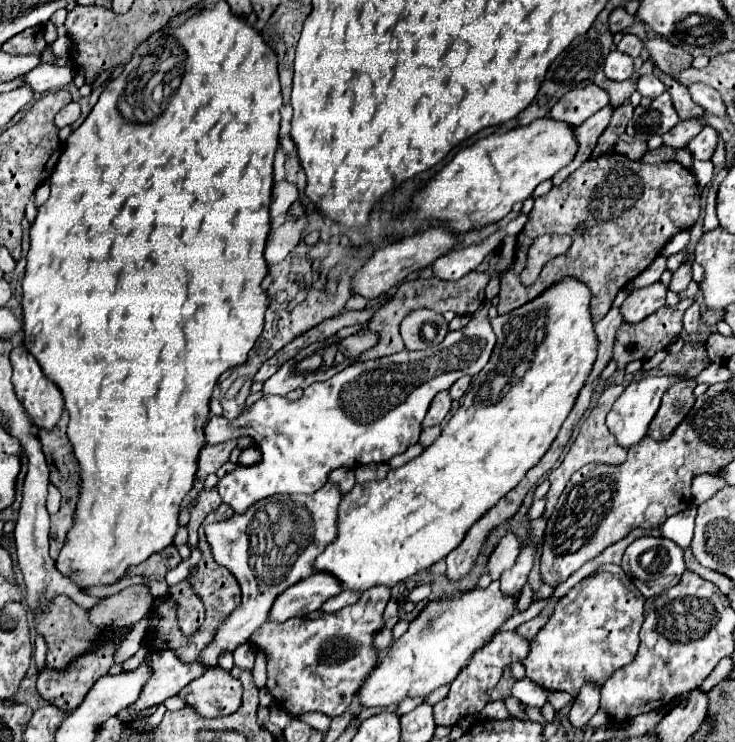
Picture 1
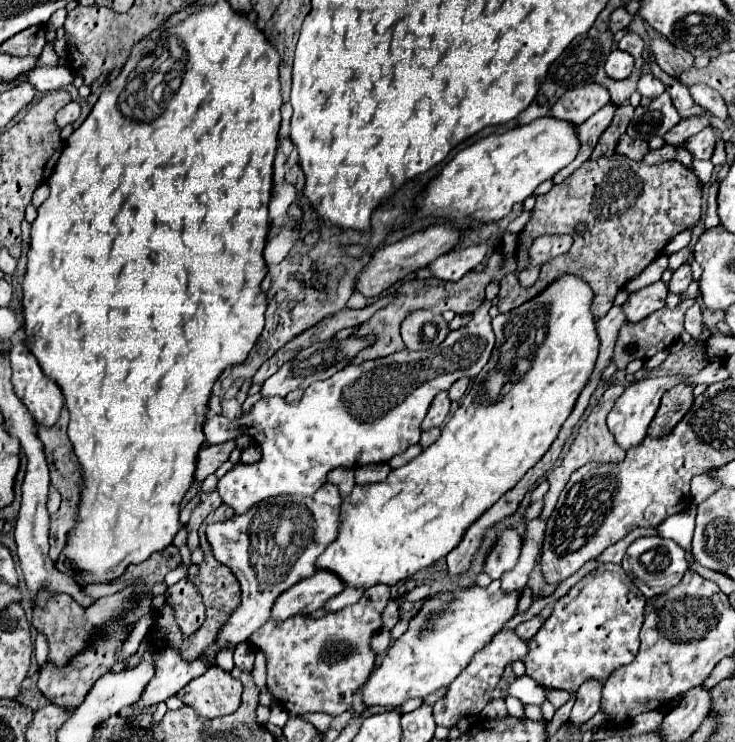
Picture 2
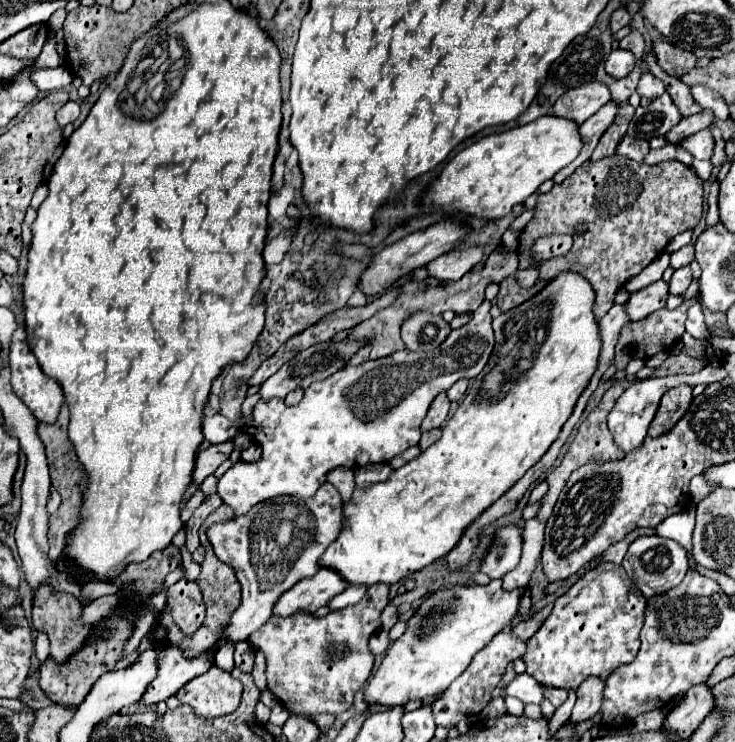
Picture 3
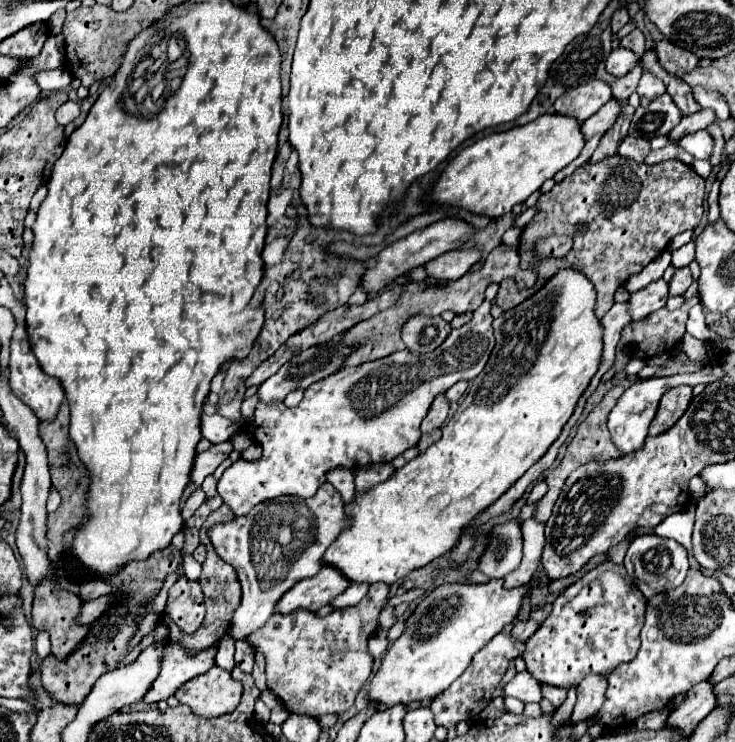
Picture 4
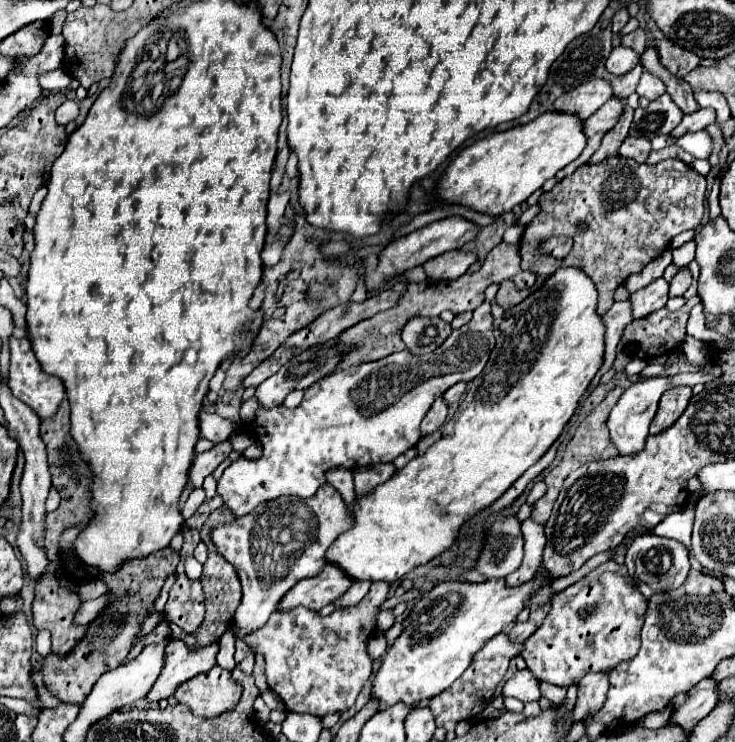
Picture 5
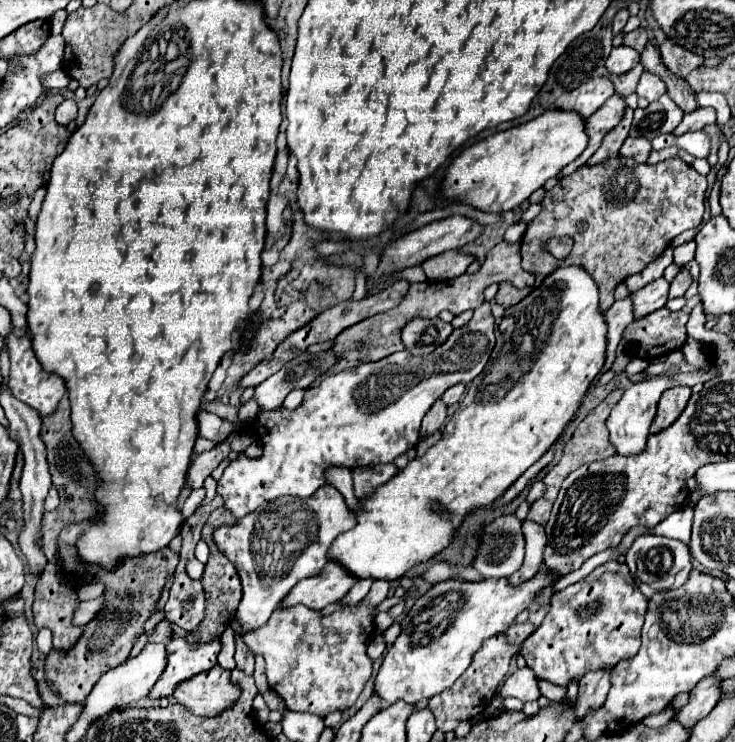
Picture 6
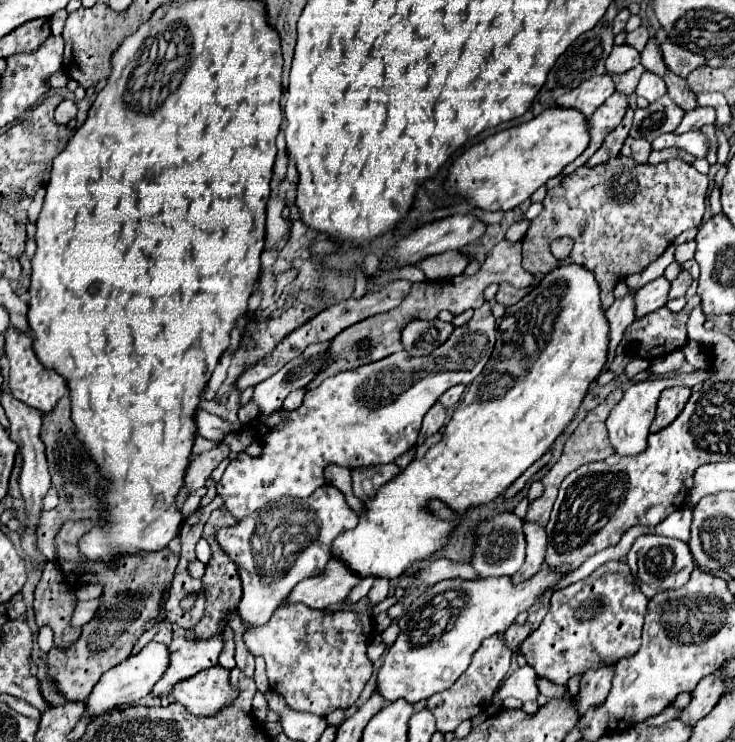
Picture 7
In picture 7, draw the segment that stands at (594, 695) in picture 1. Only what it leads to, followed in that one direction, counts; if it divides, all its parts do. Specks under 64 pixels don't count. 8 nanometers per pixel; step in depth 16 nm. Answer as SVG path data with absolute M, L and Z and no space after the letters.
M600 664L598 668L590 668L588 672L584 672L582 682L580 682L580 692L578 692L580 714L584 714L590 706L606 700L604 696L608 696L610 692L612 676L614 676L614 664Z

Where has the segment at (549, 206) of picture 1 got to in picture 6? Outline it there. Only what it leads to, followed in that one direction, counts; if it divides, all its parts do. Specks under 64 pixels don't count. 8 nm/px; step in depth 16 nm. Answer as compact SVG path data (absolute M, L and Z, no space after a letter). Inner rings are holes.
M616 156L596 166L582 166L570 176L564 176L558 186L546 192L542 200L542 212L528 224L528 230L522 238L522 268L536 276L540 282L548 272L552 272L560 264L576 264L584 266L584 270L592 272L598 288L600 288L600 308L606 312L614 302L614 288L626 276L642 272L650 262L654 262L672 240L684 230L698 228L704 216L704 200L706 200L708 180L704 174L696 172L684 160L672 158L660 162L656 166L638 164L632 158ZM570 236L574 240L574 248L566 260L556 260L548 250L548 242L552 238ZM502 282L502 284L500 284L500 290L498 290L498 294L496 294L496 302L502 304L504 308L510 308L510 306L518 304L528 292L530 292L530 290L516 290L512 284Z

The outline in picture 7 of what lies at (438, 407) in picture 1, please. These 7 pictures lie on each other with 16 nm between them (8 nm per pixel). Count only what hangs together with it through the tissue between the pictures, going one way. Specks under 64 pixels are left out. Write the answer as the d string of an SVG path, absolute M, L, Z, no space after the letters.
M436 402L436 404L428 410L428 414L424 416L424 422L422 422L422 430L420 430L416 448L418 448L420 444L424 444L424 440L426 440L428 436L436 434L436 432L444 426L444 418L446 418L446 410Z

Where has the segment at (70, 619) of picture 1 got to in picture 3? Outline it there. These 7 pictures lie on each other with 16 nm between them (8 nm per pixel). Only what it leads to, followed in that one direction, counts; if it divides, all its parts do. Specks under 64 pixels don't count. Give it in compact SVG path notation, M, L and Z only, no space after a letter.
M40 588L40 592L36 592L36 604L32 608L32 626L36 630L48 632L50 656L58 662L66 662L84 644L92 628L90 624L80 622L80 612L82 612L80 600L76 600L76 596L68 592L52 592L52 588Z

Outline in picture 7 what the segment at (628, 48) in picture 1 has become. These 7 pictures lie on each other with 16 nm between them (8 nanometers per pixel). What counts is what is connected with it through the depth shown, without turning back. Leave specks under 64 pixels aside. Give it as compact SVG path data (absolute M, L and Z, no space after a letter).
M640 26L640 28L636 28L636 30L632 30L628 36L626 36L626 44L630 44L630 46L634 46L638 52L642 52L644 50L644 46L646 46L646 42L648 42L648 28L646 26Z

